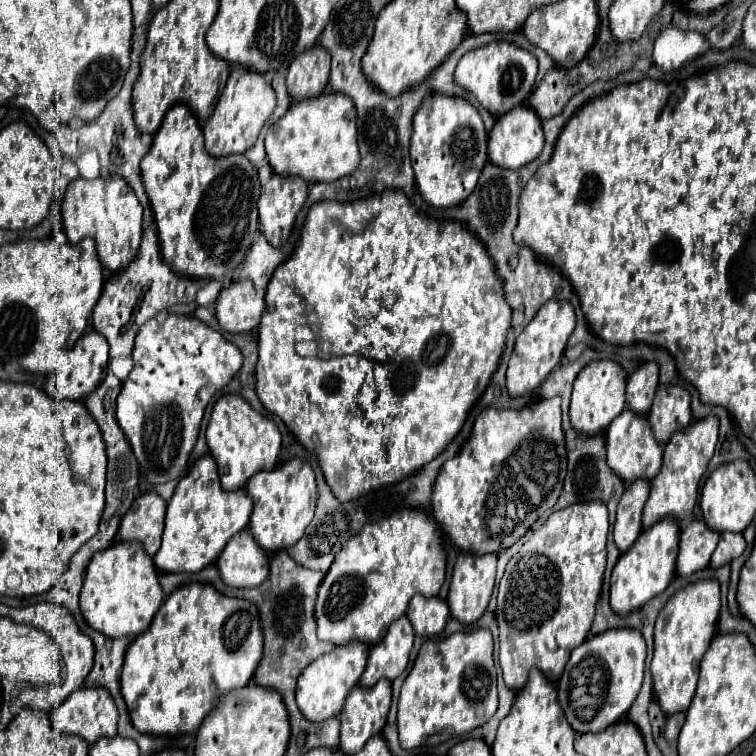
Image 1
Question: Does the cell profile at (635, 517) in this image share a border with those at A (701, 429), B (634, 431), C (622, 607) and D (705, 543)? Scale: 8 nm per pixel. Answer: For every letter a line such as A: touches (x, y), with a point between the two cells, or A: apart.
A: touches (649, 492)
B: touches (638, 478)
C: touches (633, 543)
D: apart

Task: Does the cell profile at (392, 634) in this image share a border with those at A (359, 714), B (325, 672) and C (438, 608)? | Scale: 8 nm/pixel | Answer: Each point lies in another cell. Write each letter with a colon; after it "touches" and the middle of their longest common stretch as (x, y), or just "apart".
A: touches (375, 683)
B: touches (365, 665)
C: touches (410, 623)

